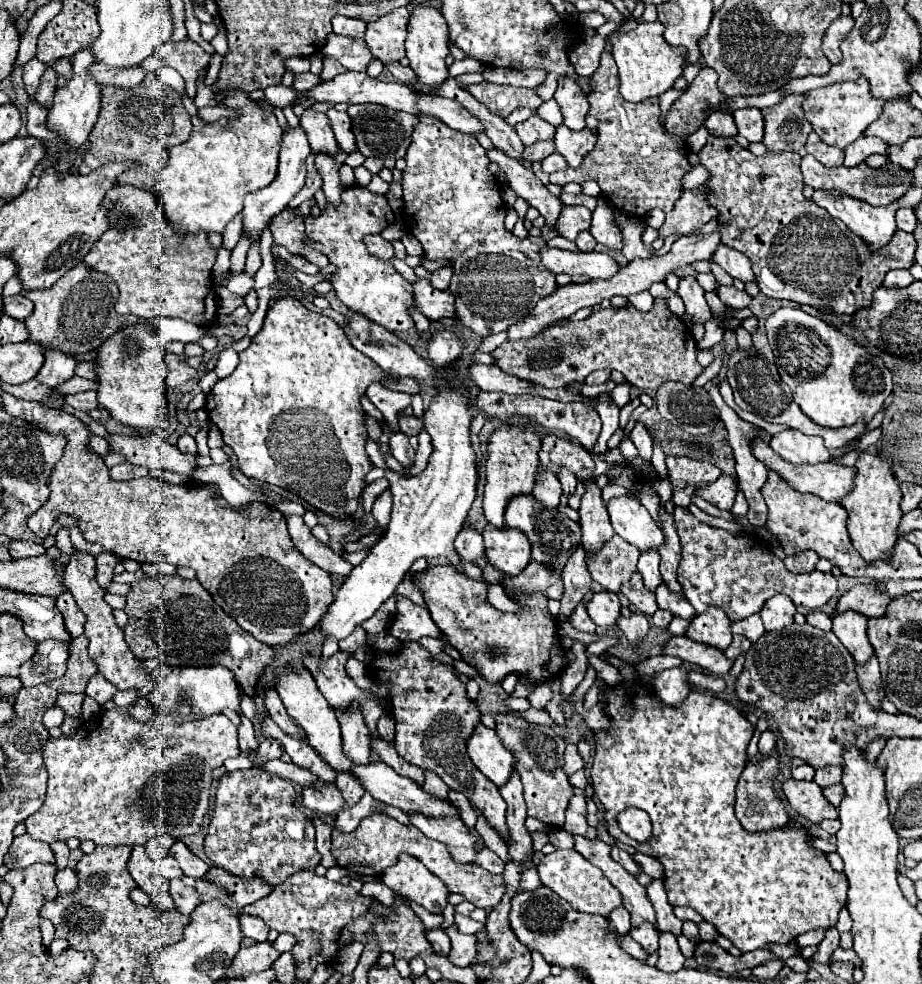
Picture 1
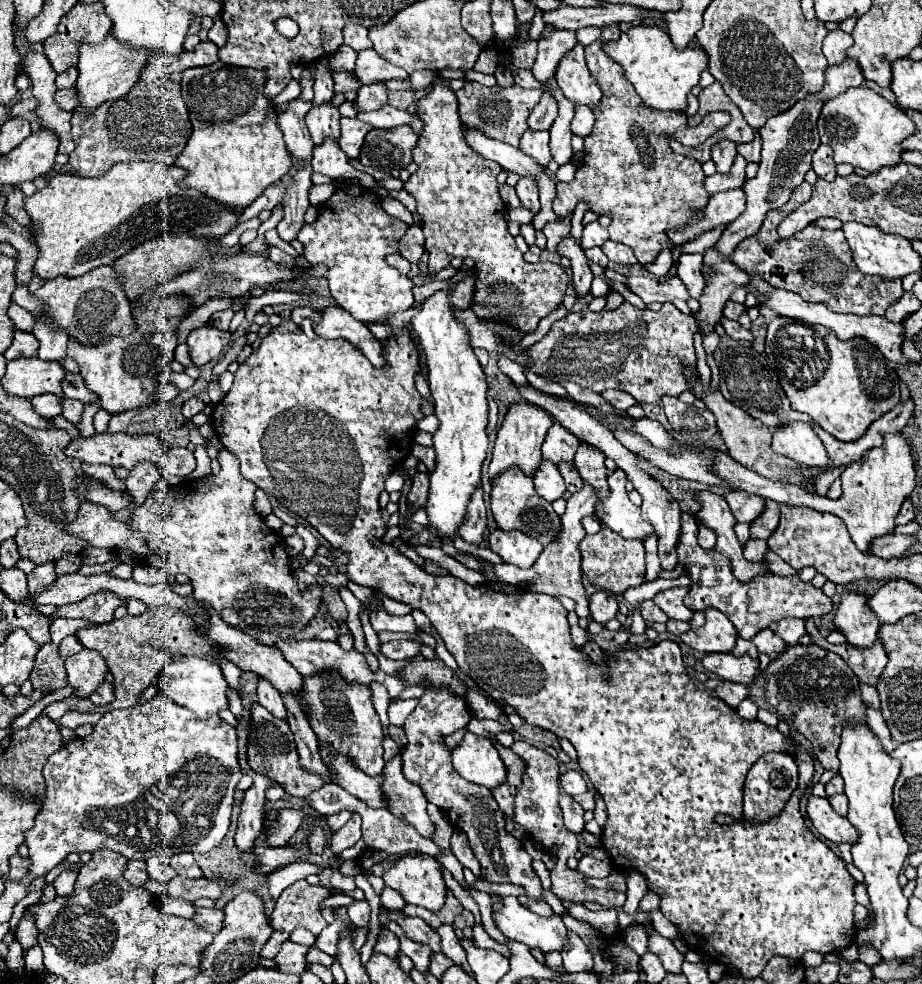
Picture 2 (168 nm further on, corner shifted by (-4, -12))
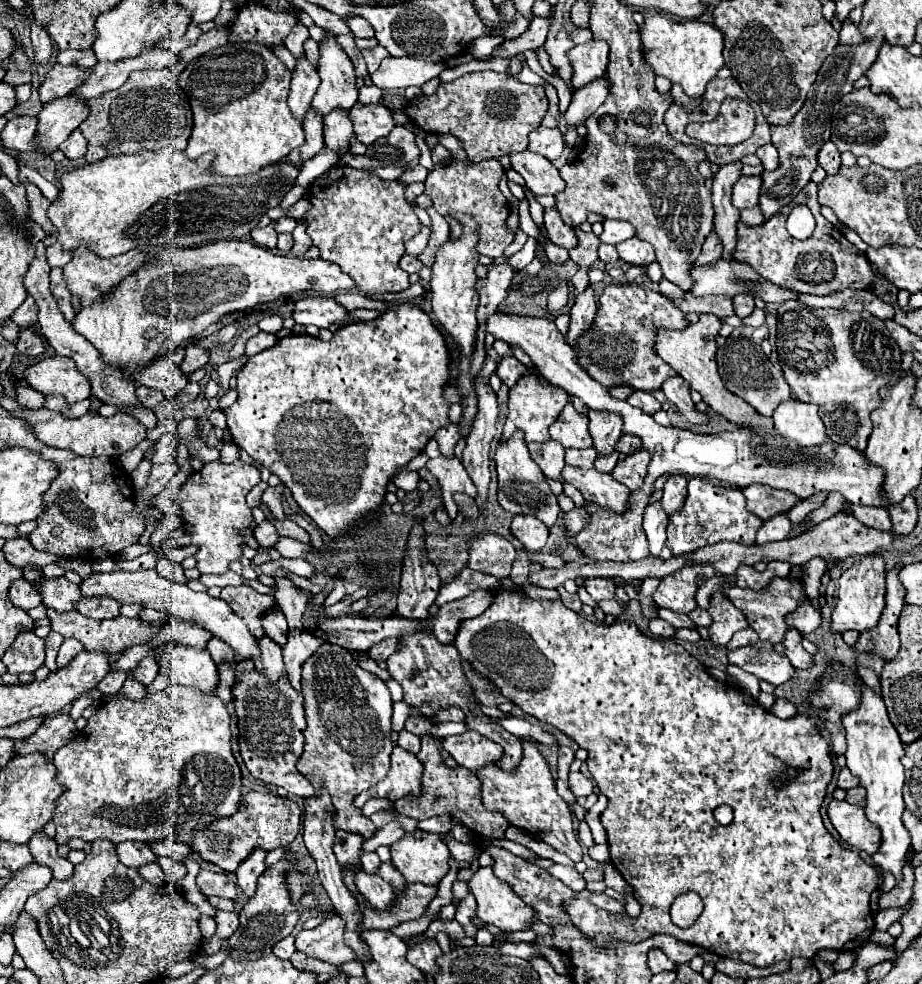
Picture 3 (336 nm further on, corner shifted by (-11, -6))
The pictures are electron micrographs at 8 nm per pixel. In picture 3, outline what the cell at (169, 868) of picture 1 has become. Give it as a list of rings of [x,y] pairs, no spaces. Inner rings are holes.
[[[200,870],[198,888],[204,896],[222,896],[222,898],[236,898],[236,884],[222,872]]]

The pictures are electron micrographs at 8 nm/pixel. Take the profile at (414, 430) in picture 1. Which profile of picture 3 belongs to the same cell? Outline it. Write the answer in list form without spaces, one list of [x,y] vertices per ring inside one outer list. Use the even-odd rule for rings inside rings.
[[[434,458],[426,462],[426,468],[438,478],[440,486],[442,486],[442,496],[444,496],[444,504],[446,508],[450,508],[452,512],[452,494],[454,492],[464,492],[468,496],[476,496],[476,486],[470,482],[470,476],[466,472],[466,468],[462,466],[462,462],[458,458]]]

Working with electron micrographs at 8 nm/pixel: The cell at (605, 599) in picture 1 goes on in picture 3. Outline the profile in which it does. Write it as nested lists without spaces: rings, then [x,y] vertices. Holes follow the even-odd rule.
[[[592,578],[592,580],[586,580],[584,582],[584,588],[588,590],[588,594],[596,602],[600,602],[604,598],[614,598],[614,590],[616,590],[616,586],[608,578]]]

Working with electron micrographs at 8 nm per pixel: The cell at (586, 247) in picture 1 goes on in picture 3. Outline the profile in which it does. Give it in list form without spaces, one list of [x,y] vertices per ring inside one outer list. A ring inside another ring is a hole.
[[[600,244],[598,254],[600,254],[600,260],[602,260],[608,268],[612,268],[612,266],[618,262],[618,252],[616,252],[616,246],[612,246],[612,244]]]

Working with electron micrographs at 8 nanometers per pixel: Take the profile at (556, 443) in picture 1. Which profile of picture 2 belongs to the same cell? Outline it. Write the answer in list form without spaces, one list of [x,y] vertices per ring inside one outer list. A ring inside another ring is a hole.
[[[553,424],[545,436],[541,452],[543,452],[545,460],[559,464],[559,462],[573,462],[577,448],[579,448],[579,440],[563,426]]]

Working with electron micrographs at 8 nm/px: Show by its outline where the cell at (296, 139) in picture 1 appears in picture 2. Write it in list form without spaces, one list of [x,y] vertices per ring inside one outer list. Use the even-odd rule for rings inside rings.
[[[291,100],[289,108],[279,116],[279,126],[285,136],[287,150],[291,154],[289,174],[297,174],[303,166],[311,164],[311,160],[313,160],[315,144],[309,136],[309,130],[305,128],[305,122],[303,122],[309,108],[311,108],[311,102]]]

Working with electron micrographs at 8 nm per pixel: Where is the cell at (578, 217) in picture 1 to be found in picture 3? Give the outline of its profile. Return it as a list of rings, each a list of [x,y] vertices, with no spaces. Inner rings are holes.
[[[606,220],[604,222],[604,232],[602,232],[600,240],[606,242],[606,244],[620,244],[620,242],[630,240],[634,236],[636,236],[636,230],[628,222],[622,222],[622,220]]]

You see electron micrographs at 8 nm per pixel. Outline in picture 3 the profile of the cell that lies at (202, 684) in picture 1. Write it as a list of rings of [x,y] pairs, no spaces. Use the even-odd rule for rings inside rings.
[[[170,644],[160,654],[158,668],[168,680],[202,692],[212,692],[218,684],[218,668],[208,650]]]

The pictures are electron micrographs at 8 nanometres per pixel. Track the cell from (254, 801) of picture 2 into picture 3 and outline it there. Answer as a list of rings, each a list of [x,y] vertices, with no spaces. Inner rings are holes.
[[[254,850],[252,856],[248,860],[244,860],[238,870],[236,870],[236,876],[238,876],[238,886],[242,888],[242,892],[250,898],[256,894],[256,884],[258,884],[258,876],[266,870],[266,864],[264,864],[264,858],[266,858],[266,852],[264,850]]]

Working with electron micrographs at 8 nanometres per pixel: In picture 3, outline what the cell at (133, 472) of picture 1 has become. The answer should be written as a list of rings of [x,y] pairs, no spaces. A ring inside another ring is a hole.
[[[166,434],[158,444],[156,444],[156,452],[154,452],[154,456],[150,458],[152,460],[152,464],[164,464],[164,462],[172,462],[172,460],[176,460],[176,440],[172,440],[172,438],[176,438],[176,436],[172,436],[172,434]]]

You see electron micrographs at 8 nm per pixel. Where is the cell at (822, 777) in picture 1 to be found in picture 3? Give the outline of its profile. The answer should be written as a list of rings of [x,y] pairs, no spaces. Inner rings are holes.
[[[842,768],[840,770],[840,776],[838,776],[838,788],[844,788],[844,790],[850,790],[854,786],[858,786],[858,776],[852,776],[852,772],[848,768]]]

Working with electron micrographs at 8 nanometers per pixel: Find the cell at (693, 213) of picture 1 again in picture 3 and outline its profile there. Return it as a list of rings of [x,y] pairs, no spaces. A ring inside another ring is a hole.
[[[740,176],[732,190],[732,204],[736,208],[754,208],[760,200],[762,176]]]

